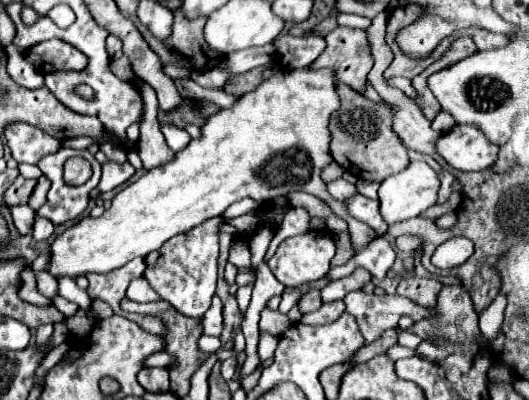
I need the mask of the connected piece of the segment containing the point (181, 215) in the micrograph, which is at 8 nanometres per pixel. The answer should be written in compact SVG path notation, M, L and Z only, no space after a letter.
M279 70L269 80L263 80L255 90L243 94L231 108L219 110L207 118L201 126L201 136L191 140L175 158L159 168L147 170L137 182L123 188L113 206L99 218L83 218L75 226L67 228L51 244L49 274L53 276L81 276L87 272L111 272L125 266L129 260L159 250L169 238L189 232L209 218L219 216L227 206L237 200L251 198L259 204L271 202L279 196L303 190L329 204L333 200L327 192L327 184L321 178L321 170L331 162L329 158L329 116L339 108L335 92L335 78L331 70Z

